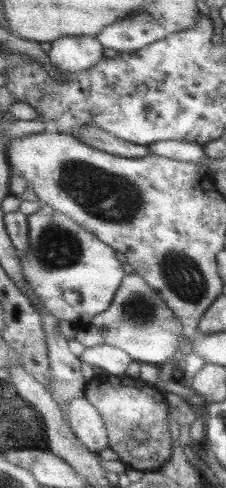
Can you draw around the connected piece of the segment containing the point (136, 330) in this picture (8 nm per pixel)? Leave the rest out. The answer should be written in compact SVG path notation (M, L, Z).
M136 272L123 279L110 308L95 316L93 323L103 332L105 343L125 350L139 364L163 365L175 352L183 350L190 333L163 302L159 290Z

